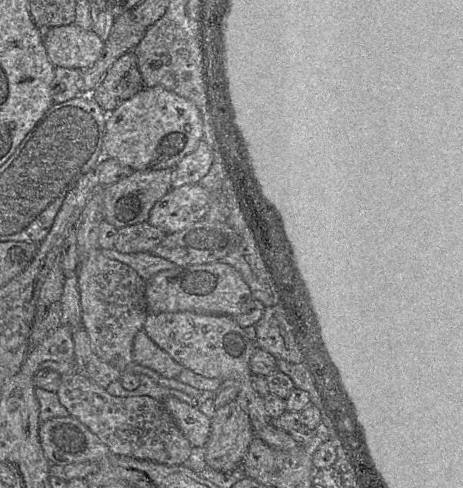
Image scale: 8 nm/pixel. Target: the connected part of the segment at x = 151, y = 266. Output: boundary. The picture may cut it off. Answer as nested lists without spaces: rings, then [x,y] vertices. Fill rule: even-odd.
[[[112,248],[101,249],[101,253],[107,258],[118,260],[130,266],[144,281],[149,280],[159,271],[177,266],[175,263],[150,252],[122,253]]]

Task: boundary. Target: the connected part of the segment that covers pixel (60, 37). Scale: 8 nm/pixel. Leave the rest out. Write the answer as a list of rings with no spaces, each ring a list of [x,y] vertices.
[[[75,23],[47,29],[42,41],[53,66],[80,71],[90,67],[104,47],[104,41],[92,29],[83,29]]]

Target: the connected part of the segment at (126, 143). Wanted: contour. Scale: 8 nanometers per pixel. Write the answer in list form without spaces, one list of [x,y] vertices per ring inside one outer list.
[[[162,86],[144,87],[129,99],[123,101],[119,106],[108,113],[103,138],[103,156],[116,159],[122,165],[133,170],[160,170],[165,168],[175,168],[175,166],[189,153],[194,151],[203,138],[203,120],[198,107],[189,99],[177,95]]]

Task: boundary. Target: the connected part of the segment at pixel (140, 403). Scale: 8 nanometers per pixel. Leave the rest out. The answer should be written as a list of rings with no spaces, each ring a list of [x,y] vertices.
[[[79,372],[61,375],[61,383],[56,392],[69,415],[79,419],[115,454],[166,465],[181,465],[191,454],[192,445],[165,408],[163,401],[148,395],[111,395],[106,388]]]

